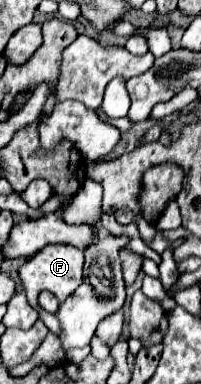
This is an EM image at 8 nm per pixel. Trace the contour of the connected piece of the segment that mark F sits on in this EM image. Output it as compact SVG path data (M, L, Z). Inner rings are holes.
M47 245L37 255L27 259L19 269L19 277L23 281L27 299L33 307L37 307L37 295L43 289L51 291L63 303L81 285L81 273L83 273L83 251L73 245Z

